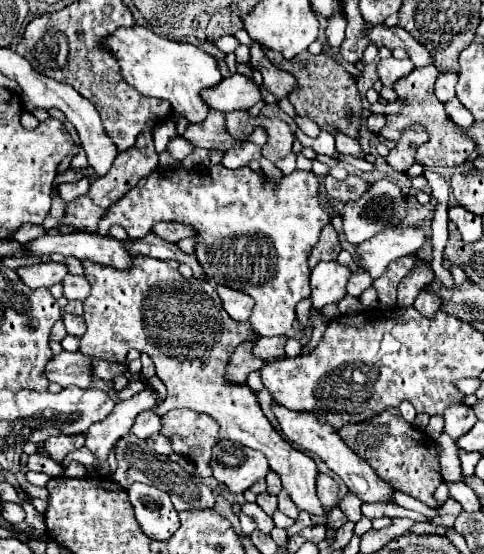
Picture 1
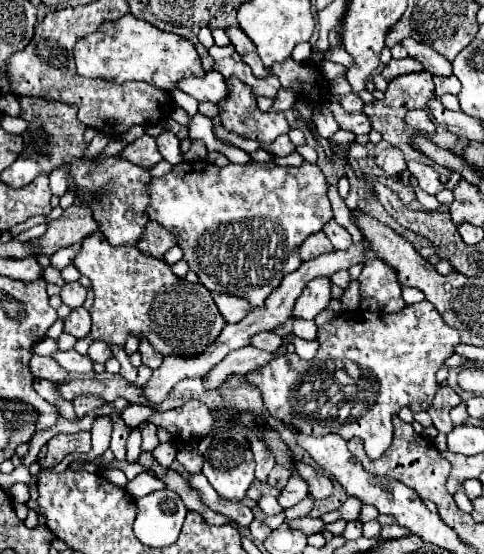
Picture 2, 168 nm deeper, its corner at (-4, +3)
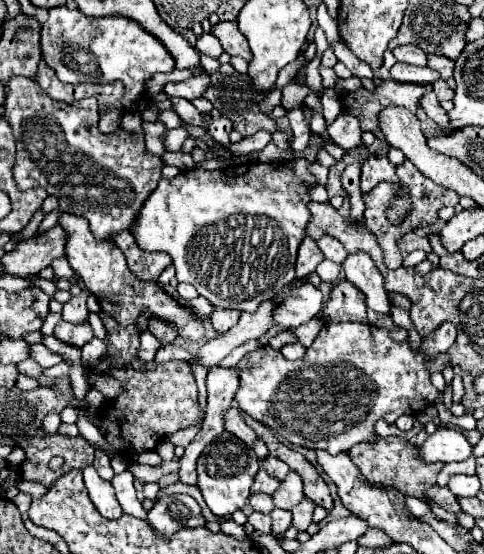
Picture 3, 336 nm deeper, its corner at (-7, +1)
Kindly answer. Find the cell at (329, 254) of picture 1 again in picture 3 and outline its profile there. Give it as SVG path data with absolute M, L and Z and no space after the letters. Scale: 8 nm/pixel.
M305 238L299 244L299 256L297 256L297 264L295 264L297 278L305 278L305 276L313 274L321 260L323 260L323 254L319 254L319 248L315 248L315 240Z

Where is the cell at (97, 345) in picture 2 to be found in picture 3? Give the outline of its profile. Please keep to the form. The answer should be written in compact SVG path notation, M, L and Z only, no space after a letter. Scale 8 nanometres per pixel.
M59 322L53 330L53 336L65 344L71 344L71 346L77 346L77 348L83 348L95 334L89 326L89 322L83 322L83 324L67 324L67 322Z

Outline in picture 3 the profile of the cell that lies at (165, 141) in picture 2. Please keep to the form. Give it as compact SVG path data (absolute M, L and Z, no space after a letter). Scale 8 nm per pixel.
M143 122L141 128L143 128L147 150L161 156L165 152L163 142L161 142L161 134L165 132L165 124L163 122Z

